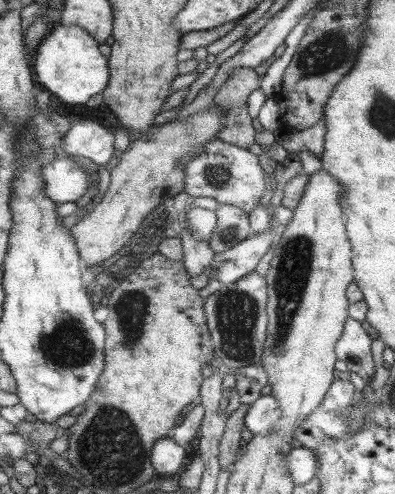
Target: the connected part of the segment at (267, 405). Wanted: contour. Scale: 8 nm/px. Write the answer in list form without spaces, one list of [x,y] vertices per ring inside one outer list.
[[[261,395],[249,405],[243,416],[243,424],[252,435],[265,436],[265,432],[275,428],[279,416],[279,403],[271,395]]]

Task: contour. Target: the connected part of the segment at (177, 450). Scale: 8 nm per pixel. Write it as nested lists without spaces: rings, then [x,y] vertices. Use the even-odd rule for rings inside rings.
[[[171,435],[157,439],[151,447],[149,462],[159,477],[176,477],[181,473],[183,460],[185,460],[185,450],[171,439]]]

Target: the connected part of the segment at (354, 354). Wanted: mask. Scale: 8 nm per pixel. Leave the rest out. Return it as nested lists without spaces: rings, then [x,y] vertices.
[[[349,317],[335,348],[339,367],[359,375],[364,381],[372,378],[375,369],[369,346],[373,337],[364,324]]]

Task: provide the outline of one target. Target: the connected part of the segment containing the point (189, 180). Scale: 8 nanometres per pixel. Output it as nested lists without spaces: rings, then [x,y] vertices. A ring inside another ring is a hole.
[[[219,138],[207,142],[205,149],[199,155],[187,161],[183,172],[182,180],[189,199],[211,197],[219,206],[228,204],[247,214],[259,203],[265,189],[264,177],[257,156],[247,149],[227,144]]]

